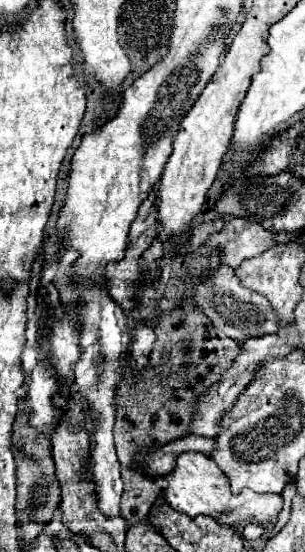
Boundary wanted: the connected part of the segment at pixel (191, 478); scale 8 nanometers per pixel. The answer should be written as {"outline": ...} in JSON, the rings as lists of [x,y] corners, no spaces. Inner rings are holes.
{"outline":[[[201,452],[179,454],[175,468],[165,474],[165,480],[165,500],[171,508],[189,516],[205,514],[229,526],[235,526],[237,522],[271,524],[279,516],[283,506],[283,498],[279,494],[257,494],[253,490],[241,490],[241,494],[231,494],[231,490],[227,490],[227,478],[223,478],[219,466],[215,466],[215,462],[211,462],[211,458]]]}

